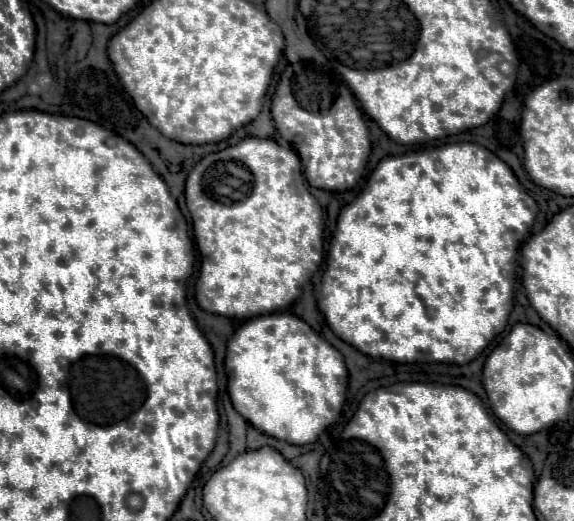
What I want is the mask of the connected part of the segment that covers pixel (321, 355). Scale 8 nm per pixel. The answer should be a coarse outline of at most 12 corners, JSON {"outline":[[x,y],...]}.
{"outline":[[291,313],[227,343],[235,411],[293,445],[345,401],[343,355]]}

